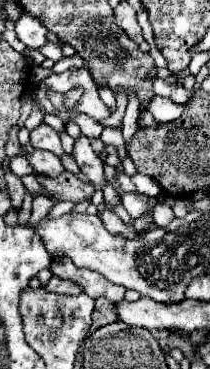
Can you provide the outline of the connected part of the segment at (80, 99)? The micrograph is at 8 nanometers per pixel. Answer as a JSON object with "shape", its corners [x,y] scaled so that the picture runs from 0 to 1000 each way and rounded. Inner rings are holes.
{"shape":[[[329,187],[290,203],[252,198],[205,214],[176,247],[176,274],[224,306],[262,306],[300,328],[357,306],[414,306],[471,328],[529,306],[471,274],[462,252],[467,236],[414,187]]]}

